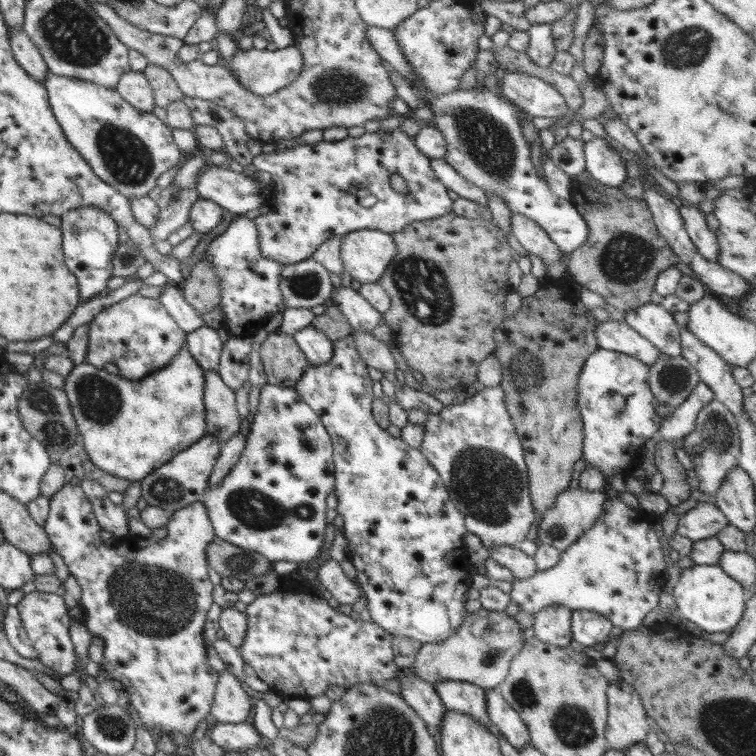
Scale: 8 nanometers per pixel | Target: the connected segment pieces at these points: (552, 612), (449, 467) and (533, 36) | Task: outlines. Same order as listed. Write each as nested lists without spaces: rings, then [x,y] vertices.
[[[561,606],[542,608],[534,617],[534,637],[546,644],[565,647],[572,642],[572,611]]]
[[[501,385],[486,386],[465,401],[445,406],[440,412],[428,414],[419,451],[436,469],[451,502],[464,516],[466,531],[476,535],[487,550],[494,545],[519,548],[536,517],[528,490],[528,472],[522,441],[516,434],[511,416],[506,410]]]
[[[532,24],[527,34],[529,44],[525,51],[526,56],[532,60],[532,64],[548,68],[557,52],[552,38],[552,28],[548,24]]]

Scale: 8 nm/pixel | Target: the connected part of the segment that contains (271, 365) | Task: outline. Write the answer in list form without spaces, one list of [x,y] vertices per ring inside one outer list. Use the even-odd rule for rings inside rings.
[[[269,333],[259,350],[269,383],[293,387],[310,365],[293,335]]]

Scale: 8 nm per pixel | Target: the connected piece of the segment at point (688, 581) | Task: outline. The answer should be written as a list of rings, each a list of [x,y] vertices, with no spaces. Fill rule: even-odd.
[[[694,564],[690,568],[684,568],[673,591],[681,617],[709,633],[732,630],[740,622],[748,598],[742,585],[718,565]]]

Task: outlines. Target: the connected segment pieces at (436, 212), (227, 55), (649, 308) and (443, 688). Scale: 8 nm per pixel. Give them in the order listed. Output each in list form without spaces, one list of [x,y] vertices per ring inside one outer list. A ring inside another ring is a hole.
[[[400,127],[390,132],[366,132],[358,138],[347,137],[339,141],[323,139],[311,145],[305,143],[292,147],[285,152],[262,152],[253,157],[252,163],[258,171],[271,174],[274,198],[277,200],[253,220],[258,227],[260,250],[266,258],[279,262],[281,266],[310,259],[318,246],[332,237],[343,237],[349,232],[362,229],[392,234],[400,232],[411,222],[438,218],[453,210],[453,200],[448,195],[448,189],[436,178],[431,160],[417,149],[414,138],[406,136]],[[392,174],[399,174],[406,180],[406,194],[392,189]],[[362,190],[364,194],[368,192],[376,198],[373,206],[364,207],[360,204],[358,194],[362,194]]]
[[[217,34],[215,41],[217,42],[216,50],[222,56],[222,64],[236,75],[241,84],[250,92],[255,92],[262,98],[274,94],[280,88],[286,88],[298,78],[302,71],[302,56],[295,44],[282,48],[282,50],[268,52],[268,50],[256,50],[256,48],[243,51],[239,47],[237,48],[237,45],[226,34]]]
[[[651,301],[624,313],[628,326],[649,340],[661,353],[670,357],[681,356],[681,336],[671,311]]]
[[[447,680],[433,684],[442,704],[448,711],[468,713],[480,721],[496,737],[504,737],[497,726],[487,717],[485,689],[464,681]]]

